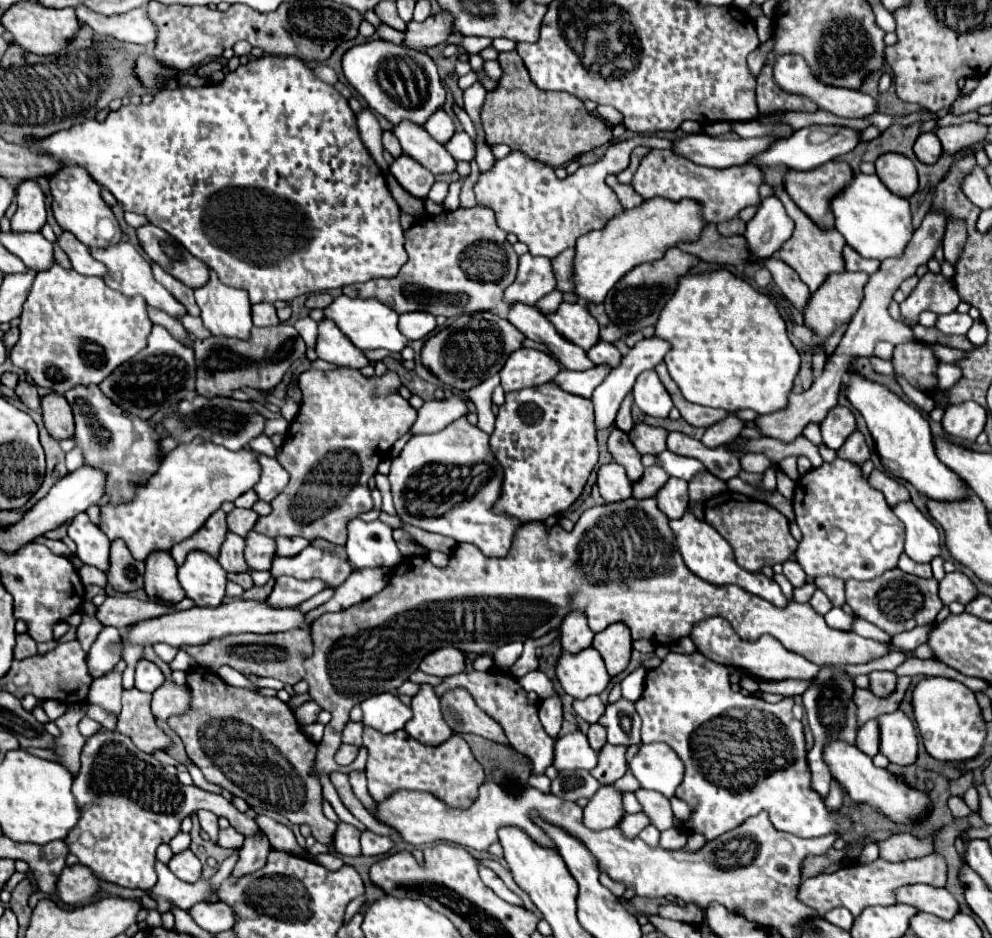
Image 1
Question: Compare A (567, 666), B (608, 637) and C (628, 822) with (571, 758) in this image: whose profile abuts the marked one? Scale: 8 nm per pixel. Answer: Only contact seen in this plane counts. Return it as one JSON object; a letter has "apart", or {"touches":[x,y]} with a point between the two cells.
{"A":"apart","B":"apart","C":"apart"}

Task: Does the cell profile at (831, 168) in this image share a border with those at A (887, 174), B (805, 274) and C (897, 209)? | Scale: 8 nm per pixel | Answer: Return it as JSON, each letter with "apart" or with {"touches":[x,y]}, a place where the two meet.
{"A":"apart","B":{"touches":[804,212]},"C":{"touches":[835,197]}}

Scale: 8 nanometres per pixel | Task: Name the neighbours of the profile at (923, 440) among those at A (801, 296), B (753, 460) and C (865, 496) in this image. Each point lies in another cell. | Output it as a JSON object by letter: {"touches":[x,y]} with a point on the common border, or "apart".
{"A":"apart","B":"apart","C":"apart"}

